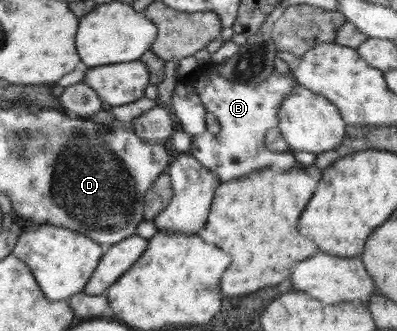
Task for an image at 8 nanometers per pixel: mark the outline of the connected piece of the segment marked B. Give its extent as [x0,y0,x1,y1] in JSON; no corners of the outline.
[178,63,298,182]

